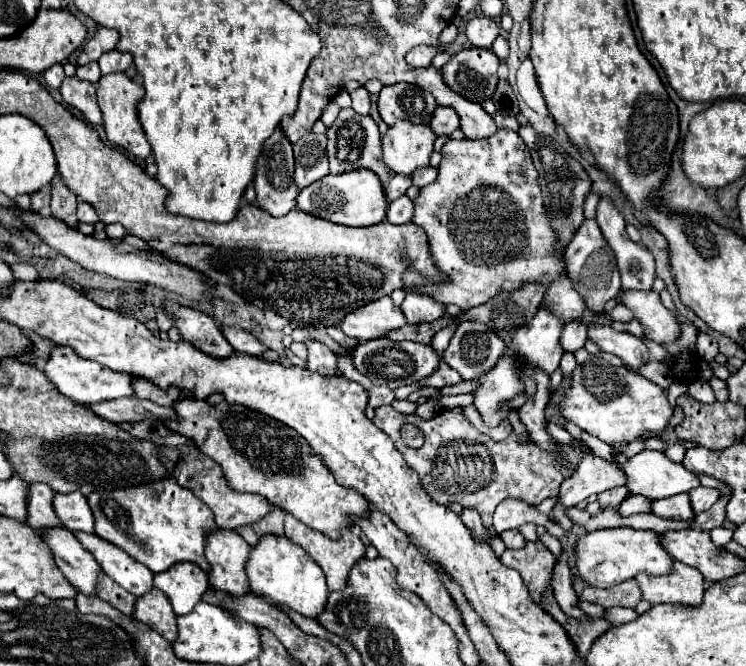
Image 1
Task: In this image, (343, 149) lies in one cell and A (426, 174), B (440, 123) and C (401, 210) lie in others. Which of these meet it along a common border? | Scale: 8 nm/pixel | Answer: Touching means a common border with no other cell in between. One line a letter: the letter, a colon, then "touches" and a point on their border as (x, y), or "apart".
A: apart
B: apart
C: apart

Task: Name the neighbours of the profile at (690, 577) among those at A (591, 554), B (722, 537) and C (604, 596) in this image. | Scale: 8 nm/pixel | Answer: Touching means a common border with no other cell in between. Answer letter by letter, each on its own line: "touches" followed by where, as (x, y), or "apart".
A: touches (657, 574)
B: apart
C: touches (639, 587)

